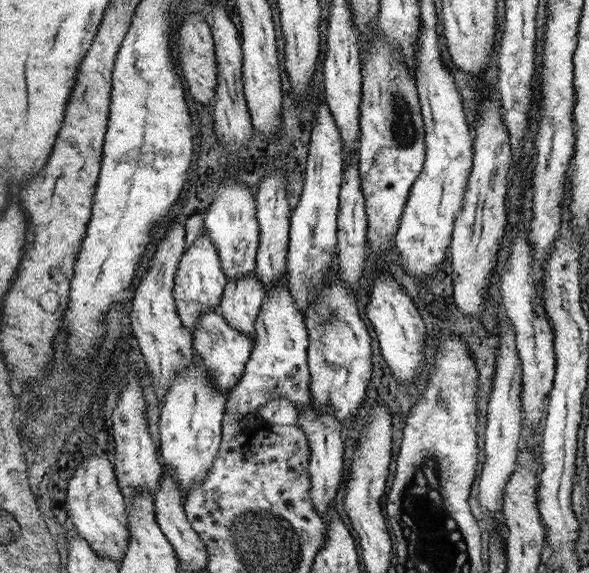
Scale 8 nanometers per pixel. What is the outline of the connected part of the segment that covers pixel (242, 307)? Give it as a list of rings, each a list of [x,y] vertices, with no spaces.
[[[256,272],[228,280],[219,306],[221,314],[232,326],[244,331],[244,334],[255,343],[256,321],[259,319],[260,308],[266,297],[263,282]]]

